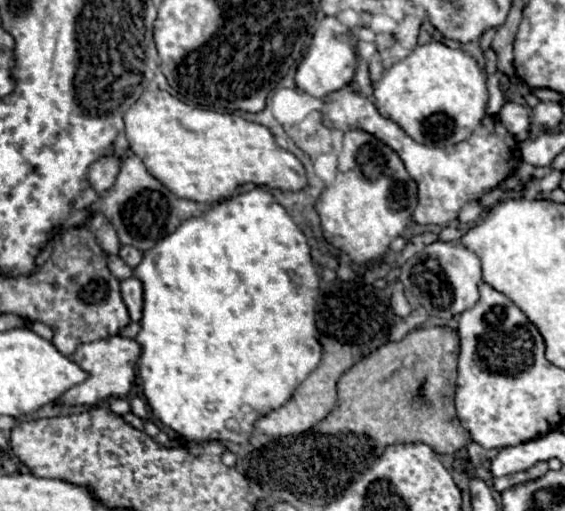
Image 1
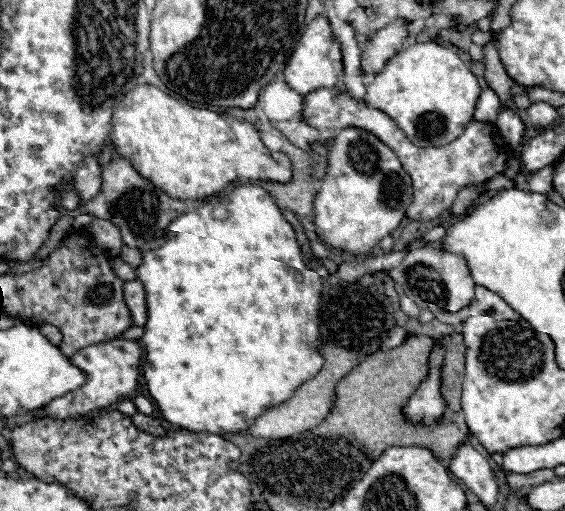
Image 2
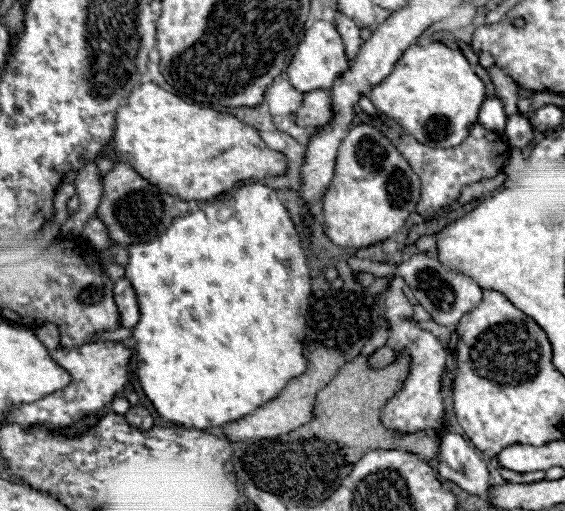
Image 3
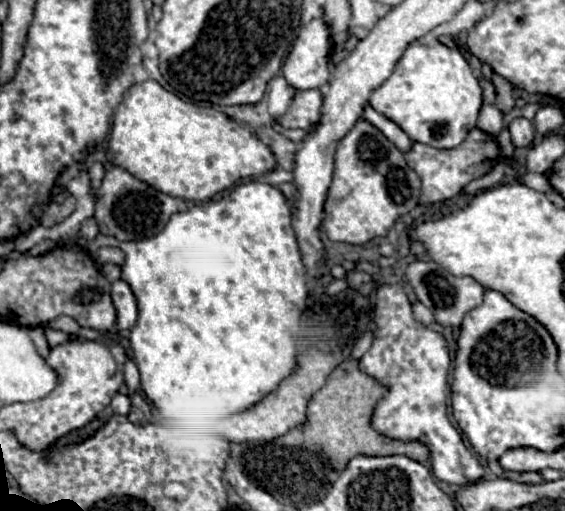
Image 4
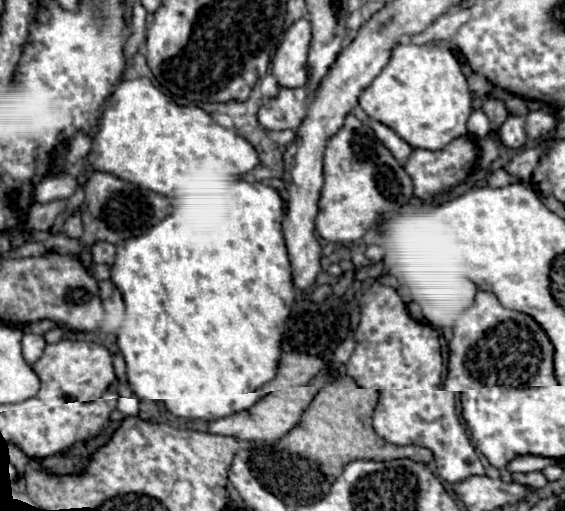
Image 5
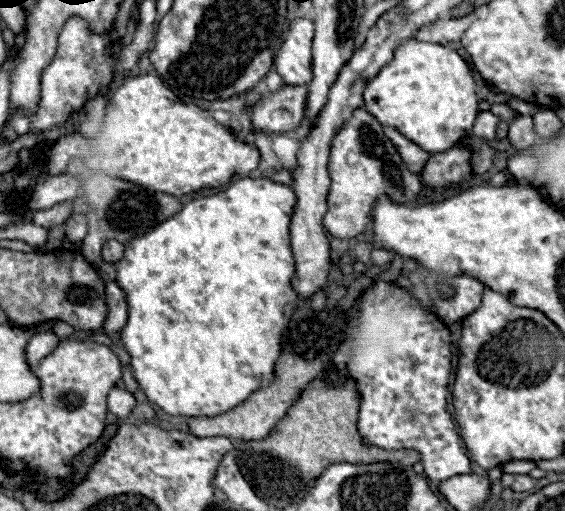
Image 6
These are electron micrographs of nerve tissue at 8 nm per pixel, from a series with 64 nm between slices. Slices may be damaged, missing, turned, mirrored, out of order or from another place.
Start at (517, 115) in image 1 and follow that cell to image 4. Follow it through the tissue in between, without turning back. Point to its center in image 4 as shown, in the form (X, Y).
(521, 130)

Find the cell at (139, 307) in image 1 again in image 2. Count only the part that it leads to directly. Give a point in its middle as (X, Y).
(135, 297)

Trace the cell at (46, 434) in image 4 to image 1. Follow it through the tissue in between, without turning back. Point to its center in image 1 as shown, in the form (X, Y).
(111, 363)

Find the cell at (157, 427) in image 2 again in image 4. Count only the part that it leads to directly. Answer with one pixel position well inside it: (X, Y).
(141, 415)

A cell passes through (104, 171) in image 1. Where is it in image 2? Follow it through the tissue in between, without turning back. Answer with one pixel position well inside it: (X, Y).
(88, 179)

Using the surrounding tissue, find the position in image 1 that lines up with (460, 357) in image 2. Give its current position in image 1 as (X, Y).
(453, 356)

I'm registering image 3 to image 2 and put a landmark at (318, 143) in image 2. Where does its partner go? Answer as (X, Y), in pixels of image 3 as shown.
(325, 144)

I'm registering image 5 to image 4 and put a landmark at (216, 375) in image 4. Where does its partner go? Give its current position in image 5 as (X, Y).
(208, 375)

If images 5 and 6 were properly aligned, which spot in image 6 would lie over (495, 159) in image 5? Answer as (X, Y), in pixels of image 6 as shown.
(503, 159)

